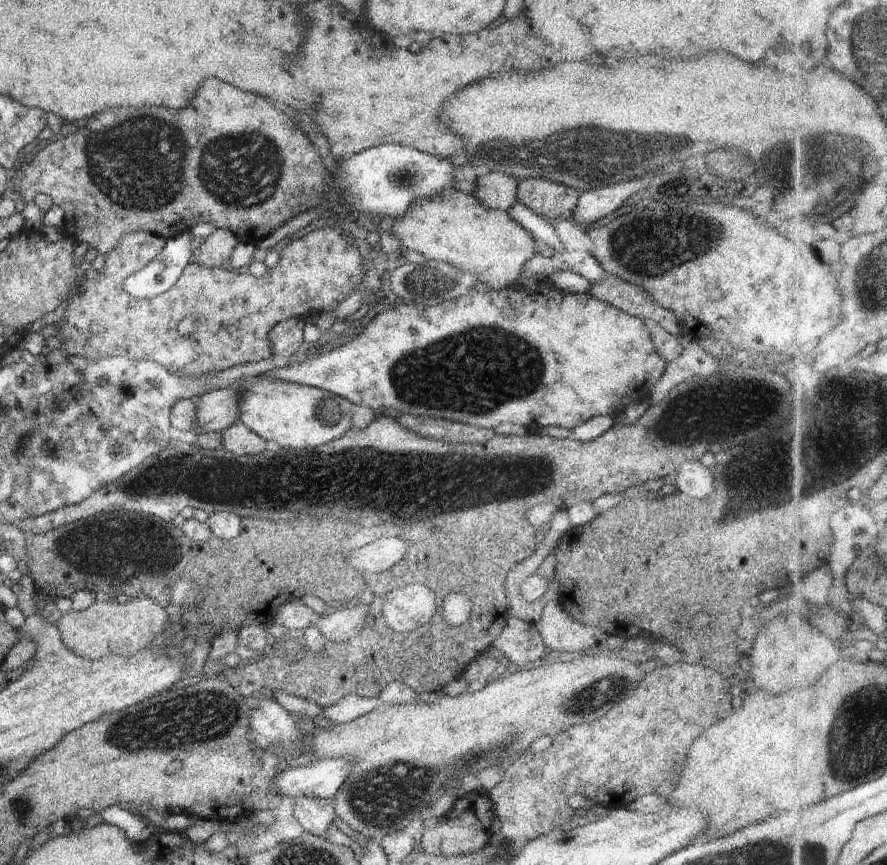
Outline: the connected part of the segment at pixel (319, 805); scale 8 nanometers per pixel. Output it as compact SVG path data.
M298 797L294 800L294 816L306 833L328 840L326 832L330 824L339 824L332 803L316 797Z

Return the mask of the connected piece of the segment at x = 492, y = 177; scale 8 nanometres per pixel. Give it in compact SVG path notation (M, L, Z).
M489 171L477 177L474 190L469 194L488 210L509 211L517 203L518 182L512 175Z

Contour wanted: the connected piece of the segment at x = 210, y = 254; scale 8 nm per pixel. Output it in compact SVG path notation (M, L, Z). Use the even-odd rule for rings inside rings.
M216 229L198 248L194 248L191 262L203 267L220 267L229 260L239 242L229 230Z

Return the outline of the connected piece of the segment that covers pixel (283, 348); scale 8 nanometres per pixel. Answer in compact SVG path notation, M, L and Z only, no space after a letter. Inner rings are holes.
M290 317L276 323L267 336L274 355L286 358L297 356L296 351L303 342L305 321L305 317Z

